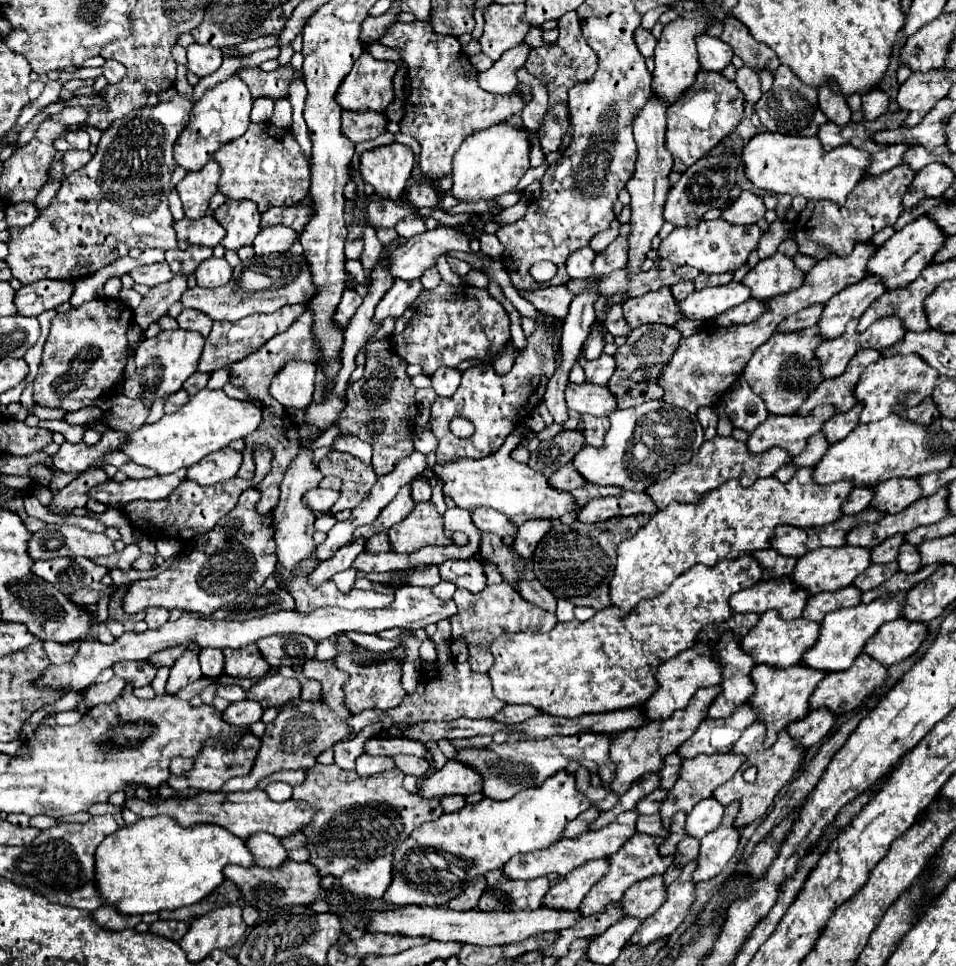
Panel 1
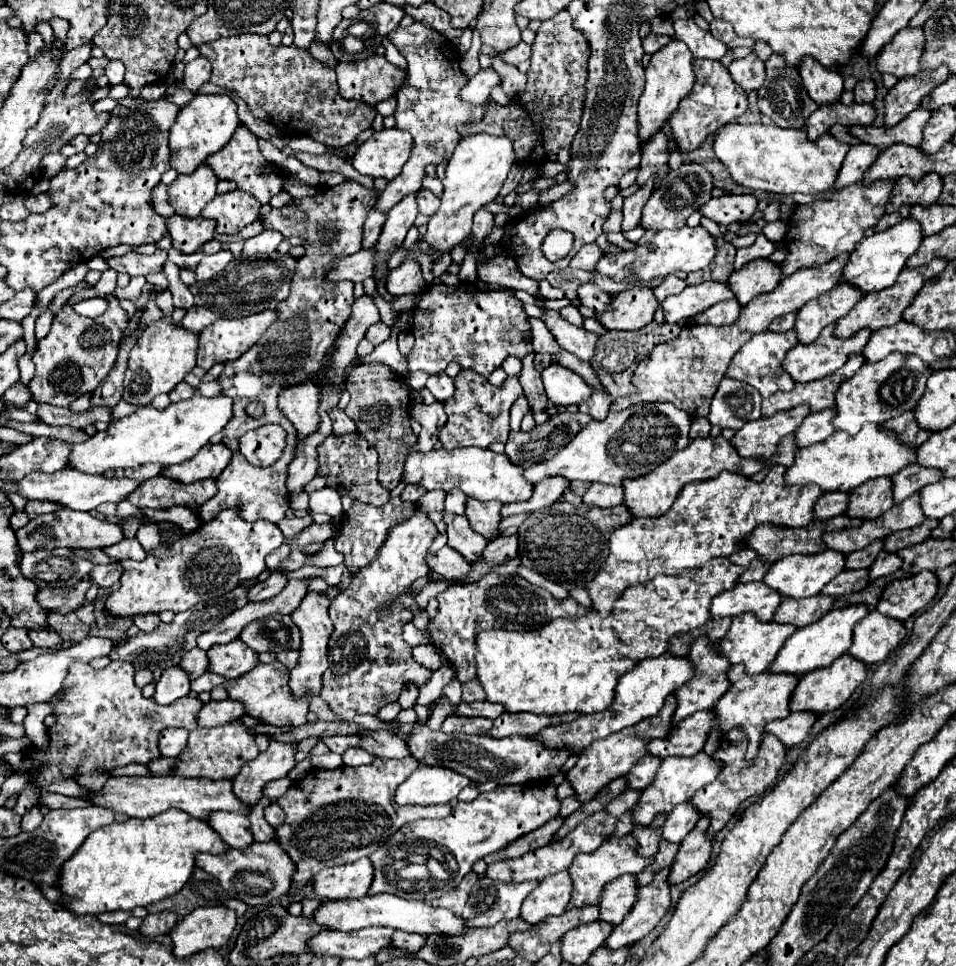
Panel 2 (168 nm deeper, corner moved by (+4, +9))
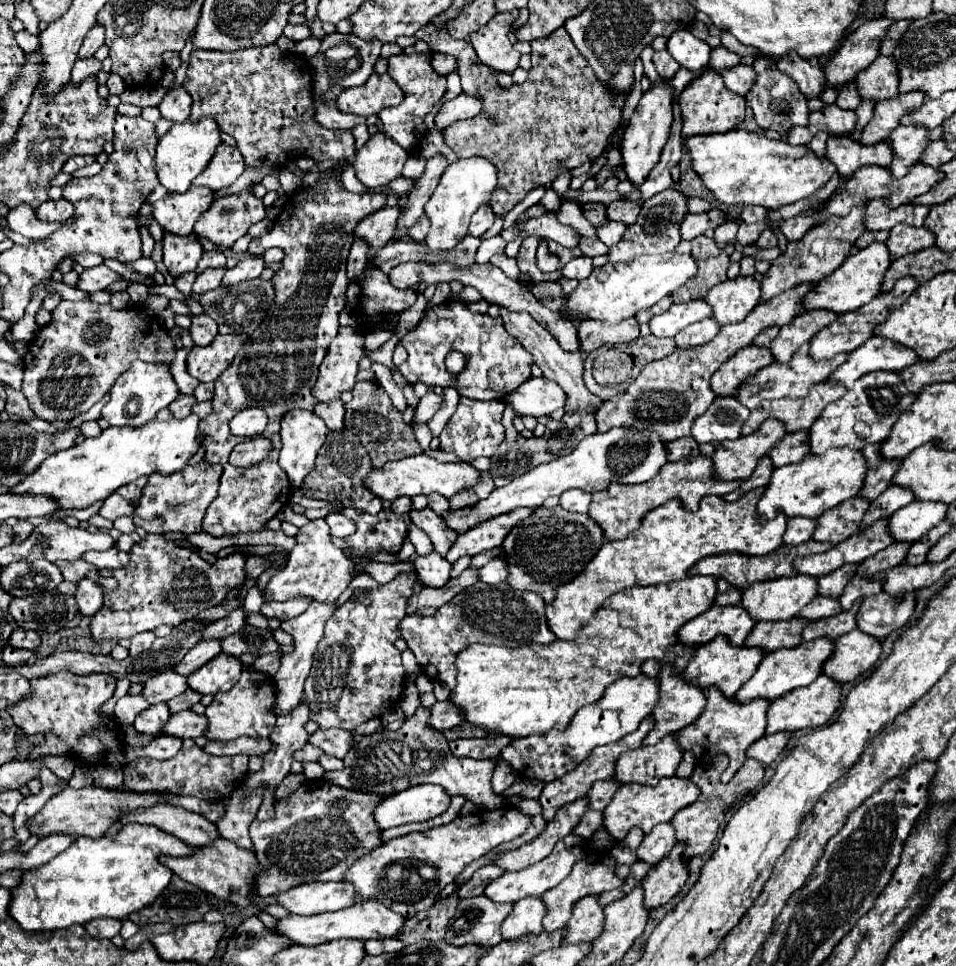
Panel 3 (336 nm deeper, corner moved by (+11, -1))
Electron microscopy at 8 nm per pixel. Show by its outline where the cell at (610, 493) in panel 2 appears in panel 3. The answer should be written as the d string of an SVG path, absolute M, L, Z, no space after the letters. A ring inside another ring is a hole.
M569 489L561 495L561 507L567 511L577 511L577 513L587 513L591 503L591 495L581 491L581 489Z

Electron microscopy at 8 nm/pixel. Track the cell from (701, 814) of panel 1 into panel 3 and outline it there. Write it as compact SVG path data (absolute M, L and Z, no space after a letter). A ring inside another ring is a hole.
M661 823L657 827L651 829L651 833L647 833L637 849L637 859L649 865L659 863L665 855L669 855L669 851L675 845L675 831L669 823Z

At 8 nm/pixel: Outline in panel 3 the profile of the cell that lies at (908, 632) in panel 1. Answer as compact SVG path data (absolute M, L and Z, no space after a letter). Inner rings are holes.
M859 629L841 635L835 641L835 651L831 659L825 661L823 675L837 683L849 683L871 671L881 655L881 643Z

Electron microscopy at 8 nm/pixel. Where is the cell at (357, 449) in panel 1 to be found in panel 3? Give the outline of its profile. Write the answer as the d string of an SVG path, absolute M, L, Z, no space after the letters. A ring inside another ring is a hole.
M331 401L331 403L317 403L315 405L315 415L319 415L329 431L341 431L343 429L343 415L345 407L341 401Z

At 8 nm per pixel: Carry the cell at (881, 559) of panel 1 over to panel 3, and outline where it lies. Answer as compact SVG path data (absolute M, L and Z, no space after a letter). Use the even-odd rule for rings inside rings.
M845 565L845 567L839 567L837 571L831 571L829 575L823 575L821 579L817 579L819 595L839 597L843 593L843 587L847 585L847 581L855 575L855 567L857 565Z

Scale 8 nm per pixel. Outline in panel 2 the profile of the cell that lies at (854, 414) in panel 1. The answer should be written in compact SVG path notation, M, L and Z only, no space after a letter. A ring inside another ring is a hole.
M824 409L824 411L816 411L810 413L804 423L796 429L796 441L800 447L808 447L814 443L820 443L824 439L828 439L836 429L834 429L834 421L836 419L836 409Z

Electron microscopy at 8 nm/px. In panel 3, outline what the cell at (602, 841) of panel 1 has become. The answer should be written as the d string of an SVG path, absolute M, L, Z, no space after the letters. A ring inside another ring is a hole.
M567 835L565 839L561 839L561 843L555 845L555 849L551 851L549 857L545 857L543 861L535 863L535 865L529 865L521 871L513 871L513 873L503 873L501 877L493 879L487 889L485 889L485 895L489 899L493 899L495 903L517 903L519 899L525 899L525 897L531 897L531 895L541 895L545 893L547 889L553 889L557 887L569 873L571 873L571 865L577 861L577 859L583 859L585 857L585 841L575 837L575 835Z

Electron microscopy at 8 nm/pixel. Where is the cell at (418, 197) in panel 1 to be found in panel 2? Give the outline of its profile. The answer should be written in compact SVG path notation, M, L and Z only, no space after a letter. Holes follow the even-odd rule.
M420 189L416 201L418 201L418 211L422 215L434 215L434 211L440 207L440 199L430 189Z

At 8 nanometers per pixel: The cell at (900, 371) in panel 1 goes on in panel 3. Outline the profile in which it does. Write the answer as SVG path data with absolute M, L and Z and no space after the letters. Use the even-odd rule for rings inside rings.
M877 371L877 373L869 373L869 375L861 377L861 379L855 383L855 387L853 387L851 391L847 391L839 401L829 403L829 405L823 409L823 413L819 415L819 419L813 423L813 427L809 429L809 447L811 447L811 453L813 453L813 455L821 455L821 453L827 451L829 447L851 447L851 449L861 451L861 449L863 449L865 445L869 445L869 443L881 443L881 441L885 441L885 439L889 437L889 431L891 431L893 423L897 421L897 417L899 417L913 401L915 401L913 393L907 391L903 379L901 379L897 373L893 373L893 371ZM857 423L865 425L869 433L867 433L867 435L859 435L859 433L855 431L855 425L857 425Z

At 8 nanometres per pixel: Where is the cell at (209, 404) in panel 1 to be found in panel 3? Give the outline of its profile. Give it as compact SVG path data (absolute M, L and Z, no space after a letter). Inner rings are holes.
M189 415L187 419L167 419L167 421L149 421L143 427L107 427L101 431L99 437L95 439L85 439L79 445L69 447L67 451L59 451L57 455L51 455L49 459L45 459L45 463L41 463L41 467L33 473L27 475L21 483L17 483L15 487L9 489L9 493L15 495L47 495L51 497L61 509L85 509L89 505L93 505L99 499L107 499L113 491L117 491L121 485L127 485L143 475L151 475L155 471L163 473L163 475L171 475L181 471L187 461L195 455L195 451L201 445L201 437L197 437L199 433L199 419L197 415Z

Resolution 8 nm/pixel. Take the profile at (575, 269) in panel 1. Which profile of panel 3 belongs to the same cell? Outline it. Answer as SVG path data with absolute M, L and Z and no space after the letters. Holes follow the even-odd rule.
M577 257L577 259L571 259L567 265L563 265L561 273L563 277L567 279L577 279L577 281L583 281L591 275L593 271L593 265L591 265L591 257Z

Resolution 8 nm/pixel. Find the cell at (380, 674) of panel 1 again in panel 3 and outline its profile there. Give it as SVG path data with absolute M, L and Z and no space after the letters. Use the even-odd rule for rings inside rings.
M399 573L379 591L369 589L349 599L325 625L321 647L313 655L313 667L305 683L305 701L311 709L309 719L319 727L355 729L373 717L381 717L397 703L403 693L405 669L395 641L399 639L399 621L405 617L413 585L415 579L411 575Z

